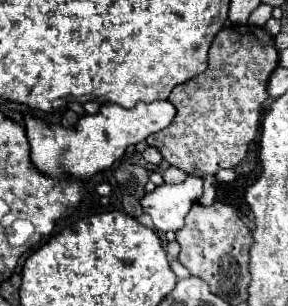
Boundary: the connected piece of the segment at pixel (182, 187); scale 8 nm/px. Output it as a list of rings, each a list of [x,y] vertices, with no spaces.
[[[187,177],[177,185],[159,185],[155,191],[141,199],[143,211],[153,219],[157,231],[179,231],[185,223],[185,215],[193,203],[203,195],[203,181],[199,177]]]

